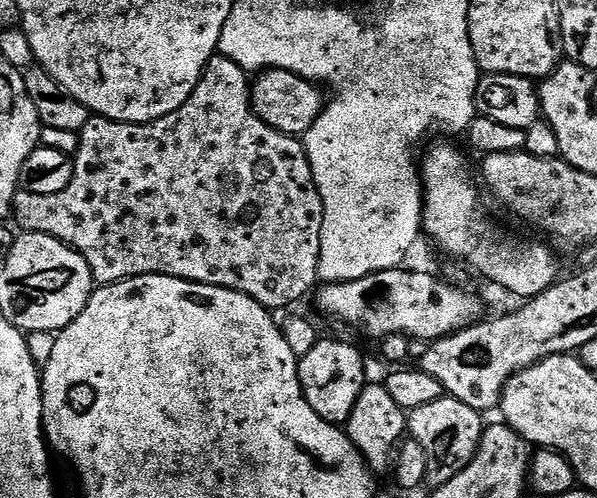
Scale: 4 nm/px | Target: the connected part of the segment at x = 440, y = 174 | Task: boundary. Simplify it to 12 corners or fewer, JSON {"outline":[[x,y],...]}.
{"outline":[[456,145],[422,157],[424,227],[444,253],[520,299],[558,280],[480,210]]}

